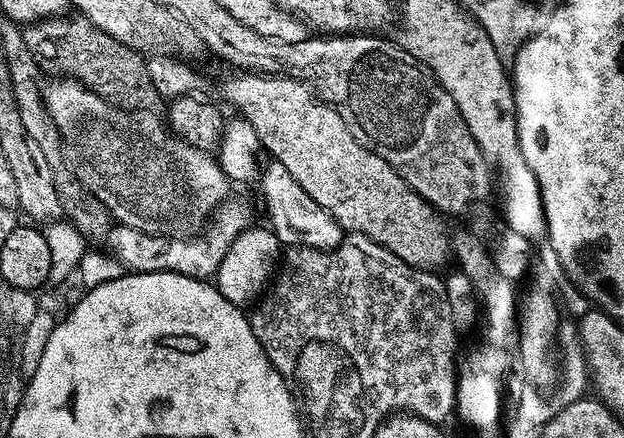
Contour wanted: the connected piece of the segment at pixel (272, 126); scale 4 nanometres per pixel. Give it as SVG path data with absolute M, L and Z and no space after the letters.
M242 72L234 77L238 78L232 79L231 82L228 83L226 86L226 98L228 101L231 102L232 105L235 106L236 109L238 109L236 110L237 113L241 115L241 117L245 118L248 124L252 124L252 126L255 128L256 136L259 137L259 144L261 146L261 149L265 151L266 154L267 152L270 153L269 157L273 159L273 161L284 164L284 168L288 168L288 176L292 176L292 180L296 180L296 184L300 184L300 188L304 188L304 192L308 192L308 196L312 196L312 200L316 200L316 204L320 204L320 208L324 208L325 210L327 210L327 212L330 213L330 215L333 216L339 224L341 224L343 231L349 232L351 234L362 234L365 238L372 239L373 242L375 242L376 244L380 244L384 248L388 248L388 252L392 252L400 260L404 260L409 266L414 266L417 270L429 270L431 272L434 272L439 269L437 266L442 266L445 264L446 256L448 260L448 255L451 253L452 246L451 243L448 241L448 236L446 240L446 230L444 227L442 227L441 222L441 220L443 221L443 219L439 217L434 207L431 206L429 202L425 202L425 200L422 199L422 197L417 194L417 192L414 191L413 188L407 182L405 182L405 180L400 177L398 173L396 173L395 170L393 170L392 167L390 167L390 165L388 165L388 163L384 161L383 158L381 158L380 156L376 156L376 152L372 152L368 148L364 148L361 144L359 144L358 141L352 136L352 132L348 132L348 128L344 124L344 120L340 120L340 116L336 113L336 111L334 111L329 104L323 102L321 98L317 97L314 91L311 90L305 82L298 82L295 80L295 78L284 78L281 76L271 76L269 74L251 74L249 72Z

